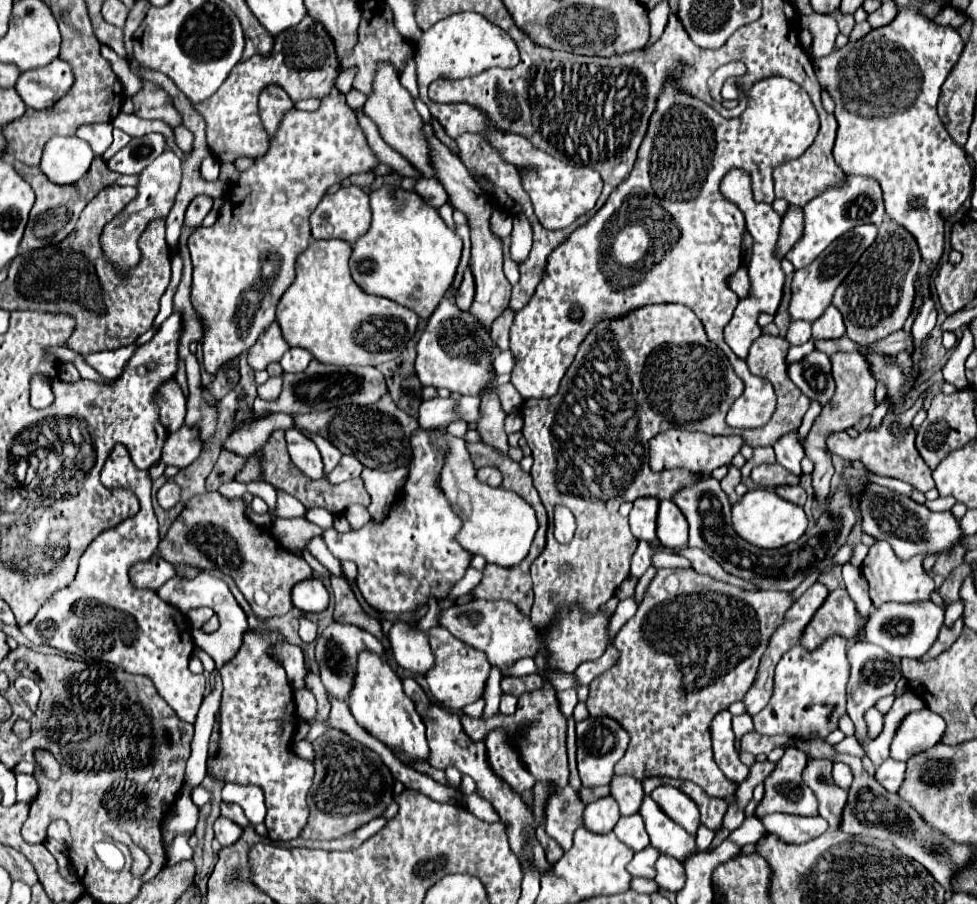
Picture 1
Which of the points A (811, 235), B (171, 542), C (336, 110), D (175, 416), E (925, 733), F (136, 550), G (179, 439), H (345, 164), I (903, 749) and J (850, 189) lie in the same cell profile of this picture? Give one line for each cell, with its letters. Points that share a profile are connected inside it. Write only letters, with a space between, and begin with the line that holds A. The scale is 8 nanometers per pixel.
A J
B
C H
D
E I
F
G

